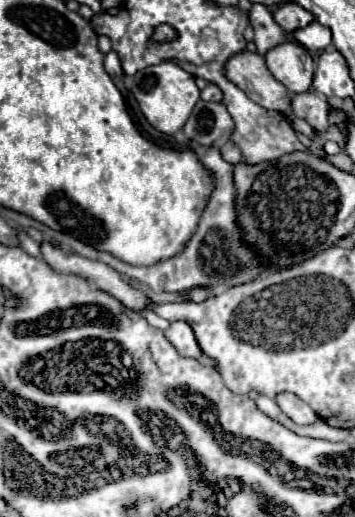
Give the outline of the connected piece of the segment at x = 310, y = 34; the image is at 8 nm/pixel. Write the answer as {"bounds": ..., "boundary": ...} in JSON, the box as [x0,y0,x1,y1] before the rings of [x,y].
{"bounds":[294,22,332,50],"boundary":[[[318,22],[308,24],[306,28],[294,32],[294,38],[306,50],[324,50],[324,48],[330,48],[330,44],[332,44],[332,32],[330,32],[330,28],[318,24]]]}

